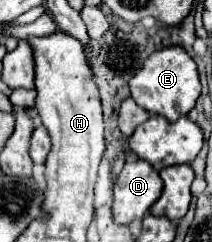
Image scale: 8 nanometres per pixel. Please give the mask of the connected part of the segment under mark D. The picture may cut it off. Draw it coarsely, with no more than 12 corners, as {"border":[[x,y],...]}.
{"border":[[142,159],[116,177],[112,219],[142,219],[162,179]]}

